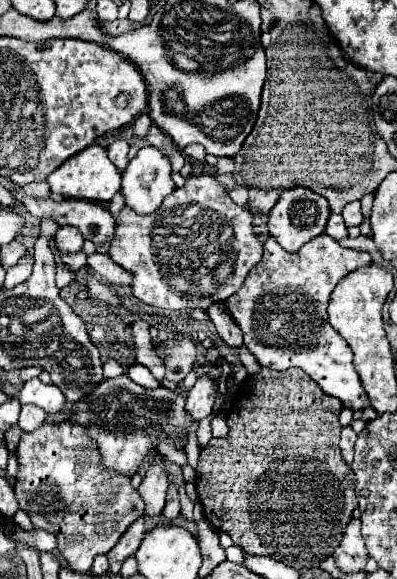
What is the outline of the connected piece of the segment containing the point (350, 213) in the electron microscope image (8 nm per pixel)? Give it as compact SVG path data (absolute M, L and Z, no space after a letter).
M360 201L356 203L348 203L348 207L344 207L342 211L342 217L346 221L346 227L352 227L352 225L360 225L362 223L362 211L360 211Z

